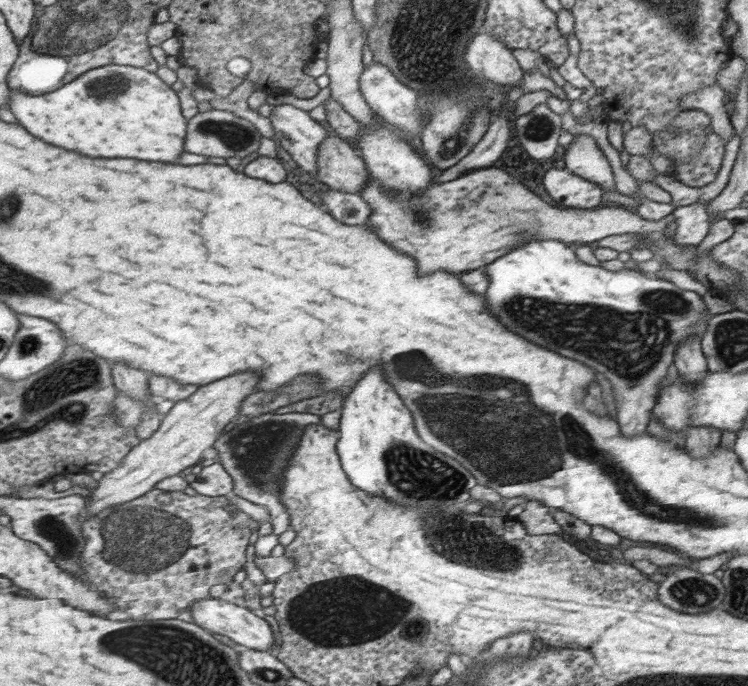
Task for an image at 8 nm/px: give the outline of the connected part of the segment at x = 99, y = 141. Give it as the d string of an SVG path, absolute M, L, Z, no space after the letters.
M108 65L84 73L82 77L53 93L34 96L13 89L13 96L8 105L18 122L50 144L78 150L94 158L138 158L150 162L178 162L180 156L186 152L189 118L186 118L183 111L179 87L170 86L158 75L146 68Z

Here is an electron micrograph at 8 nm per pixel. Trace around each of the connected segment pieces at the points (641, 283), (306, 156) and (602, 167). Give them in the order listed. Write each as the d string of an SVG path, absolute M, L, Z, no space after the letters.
M532 239L483 269L488 277L488 288L484 293L487 306L510 326L510 330L518 330L522 338L530 338L530 342L538 342L538 346L546 346L548 350L558 350L558 354L566 354L566 358L578 358L578 362L586 362L586 366L594 366L596 372L606 374L618 398L618 422L622 422L626 438L646 432L660 380L668 374L678 342L692 334L700 334L694 336L702 338L708 329L706 315L709 312L696 292L680 290L672 282L645 275L633 265L612 271L584 264L578 260L575 250L558 239Z
M290 104L276 105L269 119L274 130L275 140L280 142L280 146L292 156L302 170L316 177L317 150L319 144L328 137L326 135L326 130L318 121L314 121L310 115L308 115L308 112Z
M575 135L565 150L562 162L565 162L566 170L598 183L604 192L617 191L610 163L591 136Z

